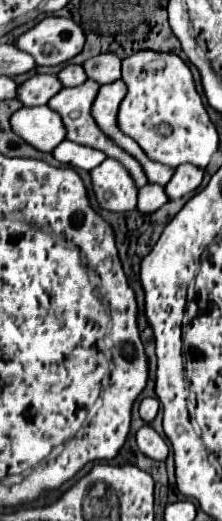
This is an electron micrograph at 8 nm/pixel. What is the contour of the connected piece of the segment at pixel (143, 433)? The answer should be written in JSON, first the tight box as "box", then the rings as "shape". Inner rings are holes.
{"box":[137,425,169,461],"shape":[[[143,425],[137,431],[137,445],[139,445],[141,453],[145,453],[147,457],[151,457],[155,461],[165,461],[169,455],[169,447],[167,447],[165,439],[151,425]]]}

